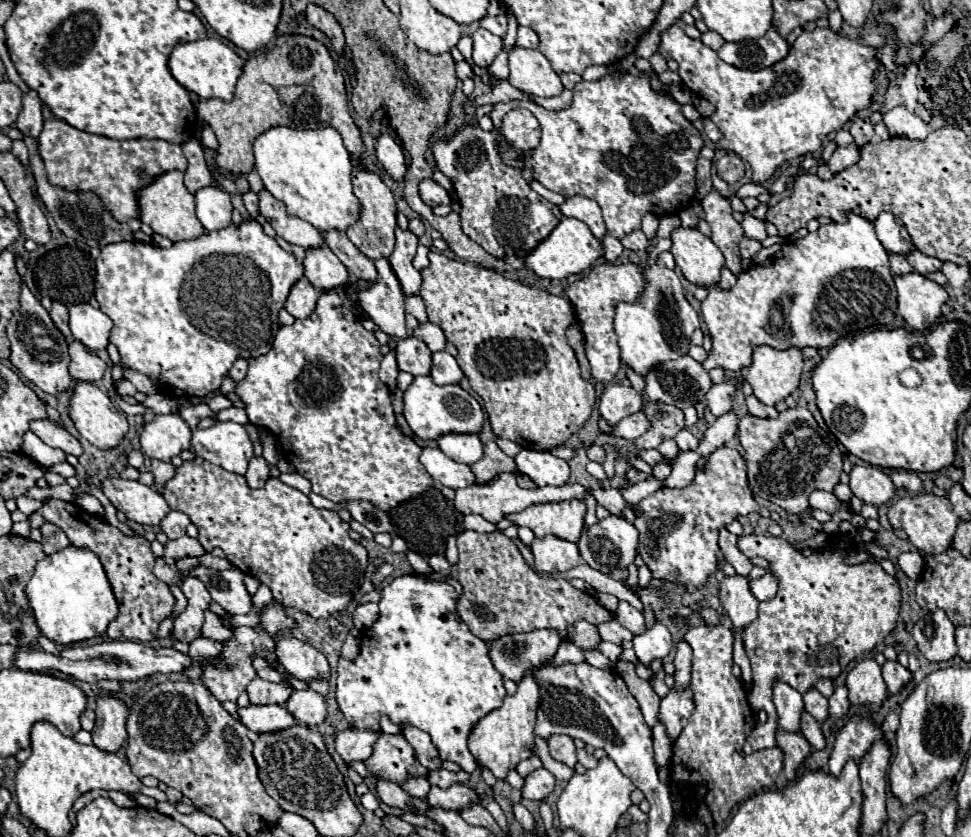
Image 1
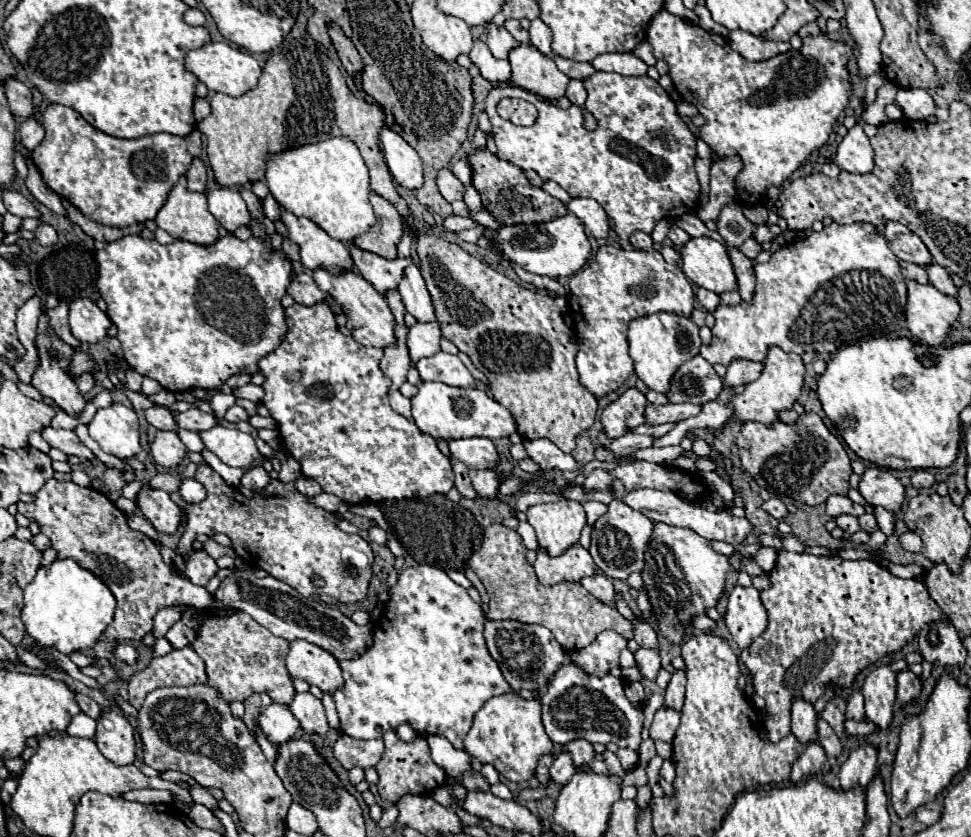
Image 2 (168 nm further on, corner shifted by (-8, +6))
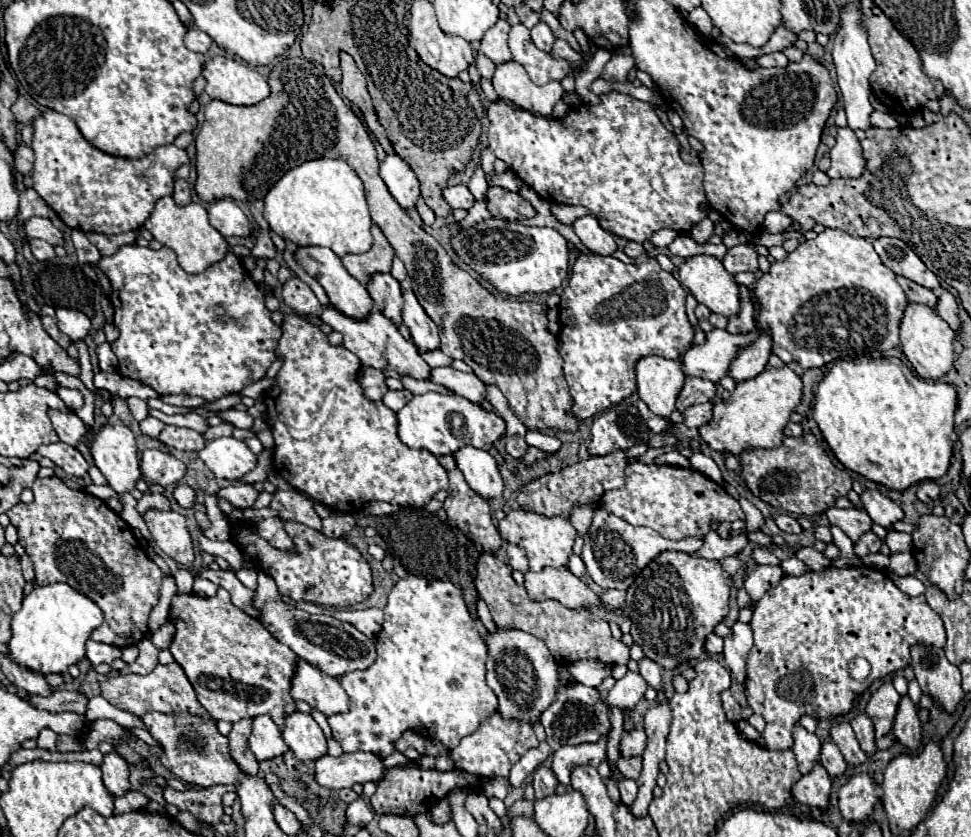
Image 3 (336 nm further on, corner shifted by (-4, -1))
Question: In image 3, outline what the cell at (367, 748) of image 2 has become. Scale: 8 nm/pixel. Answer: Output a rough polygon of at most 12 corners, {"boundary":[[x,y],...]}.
{"boundary":[[374,753],[324,755],[316,781],[328,789],[382,779]]}

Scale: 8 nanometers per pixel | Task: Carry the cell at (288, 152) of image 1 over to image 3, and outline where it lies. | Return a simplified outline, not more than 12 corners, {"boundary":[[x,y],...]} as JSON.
{"boundary":[[344,159],[290,169],[270,229],[338,257],[372,247],[364,185]]}

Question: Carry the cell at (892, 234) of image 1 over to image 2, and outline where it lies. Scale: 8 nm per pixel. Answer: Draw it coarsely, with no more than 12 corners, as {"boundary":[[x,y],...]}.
{"boundary":[[886,222],[886,242],[898,260],[930,266],[928,248],[900,222]]}

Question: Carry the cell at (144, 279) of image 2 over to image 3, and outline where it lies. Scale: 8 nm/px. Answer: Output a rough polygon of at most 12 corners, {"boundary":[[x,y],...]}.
{"boundary":[[122,245],[120,375],[216,401],[260,381],[282,327],[232,251],[190,275]]}

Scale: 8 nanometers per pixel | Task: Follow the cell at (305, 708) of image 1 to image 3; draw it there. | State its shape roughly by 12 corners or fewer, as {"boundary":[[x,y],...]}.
{"boundary":[[310,713],[286,717],[282,737],[298,759],[326,755],[326,737]]}

